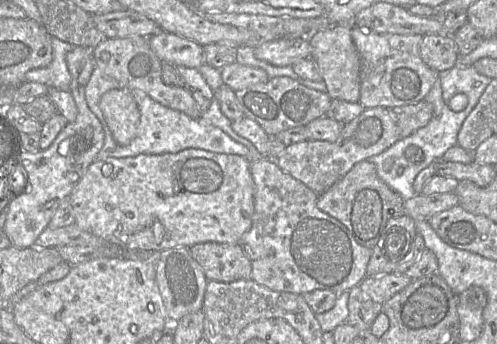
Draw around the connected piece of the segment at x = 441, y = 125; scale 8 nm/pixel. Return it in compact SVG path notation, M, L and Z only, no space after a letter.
M439 78L433 84L432 88L424 98L433 107L432 118L428 124L413 134L398 139L393 145L378 155L371 156L368 161L374 163L379 178L384 181L391 189L397 192L404 201L416 195L413 189L413 182L418 173L439 160L443 160L445 152L457 144L457 135L462 123L469 113L476 106L474 99L470 94L464 110L459 112L452 111L443 100L442 89Z

